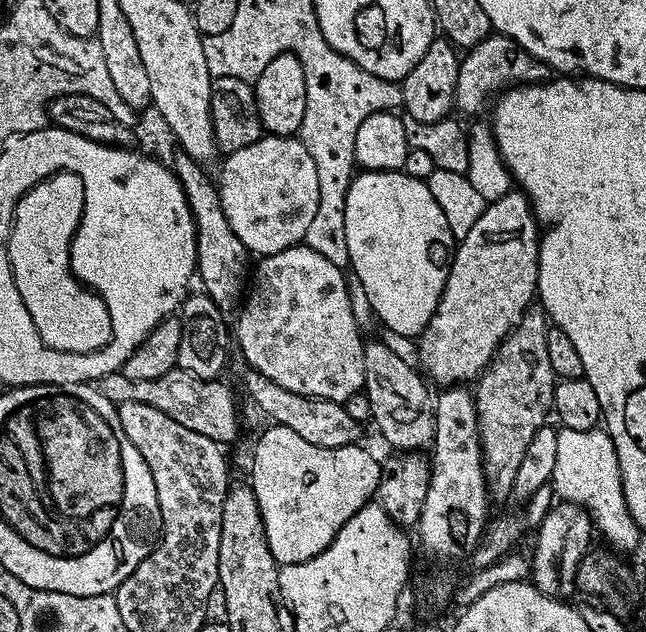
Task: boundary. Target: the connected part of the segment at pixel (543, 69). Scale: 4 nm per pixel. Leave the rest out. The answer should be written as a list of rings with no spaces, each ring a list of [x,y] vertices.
[[[490,34],[482,38],[478,46],[467,49],[466,55],[461,59],[454,104],[457,109],[461,108],[464,112],[480,112],[484,108],[484,103],[485,108],[489,103],[488,92],[496,94],[501,89],[518,84],[539,84],[547,81],[549,76],[548,65],[531,56],[526,50],[522,50],[518,42],[514,42],[508,36]]]

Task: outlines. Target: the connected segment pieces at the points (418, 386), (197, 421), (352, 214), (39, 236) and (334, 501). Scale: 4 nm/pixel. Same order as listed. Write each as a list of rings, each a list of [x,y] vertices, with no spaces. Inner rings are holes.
[[[367,341],[363,350],[364,395],[383,436],[392,446],[408,452],[431,443],[435,428],[434,398],[423,375],[388,345]]]
[[[175,366],[166,374],[148,381],[134,381],[121,371],[112,372],[98,382],[98,391],[112,404],[149,404],[187,429],[206,434],[216,443],[225,442],[238,432],[238,410],[233,392],[218,378],[196,377],[182,366]]]
[[[360,170],[348,181],[348,188],[344,191],[344,233],[346,234],[346,250],[348,251],[348,262],[354,278],[358,281],[362,289],[366,292],[366,298],[372,307],[373,317],[377,321],[381,320],[392,332],[397,332],[400,336],[419,337],[424,331],[424,327],[430,322],[434,310],[440,301],[440,295],[444,289],[444,283],[448,277],[448,265],[450,263],[450,253],[454,248],[454,237],[450,226],[446,226],[446,214],[442,214],[442,209],[438,207],[438,202],[434,202],[434,194],[430,194],[427,183],[416,177],[410,177],[403,170]]]
[[[58,172],[20,197],[10,229],[8,259],[16,288],[41,340],[60,353],[95,352],[112,335],[103,299],[81,287],[70,271],[70,245],[83,215],[84,179],[74,172]]]
[[[283,426],[271,427],[265,430],[264,437],[256,444],[250,487],[260,507],[264,536],[268,540],[272,559],[280,566],[301,564],[323,552],[343,524],[373,499],[380,484],[382,469],[366,449],[356,448],[355,443],[347,444],[345,448],[319,448],[294,434],[294,430]]]

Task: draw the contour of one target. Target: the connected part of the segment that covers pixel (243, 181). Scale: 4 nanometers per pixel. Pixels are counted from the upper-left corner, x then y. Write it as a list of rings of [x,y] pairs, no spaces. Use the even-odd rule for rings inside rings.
[[[266,134],[258,142],[227,153],[224,160],[216,178],[219,201],[222,202],[222,210],[230,228],[238,234],[239,240],[248,248],[249,253],[265,256],[295,247],[303,239],[305,230],[317,212],[317,198],[320,195],[317,164],[305,144],[293,135]]]

